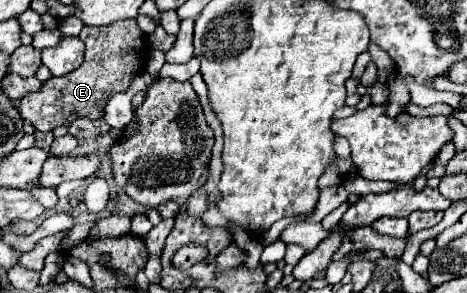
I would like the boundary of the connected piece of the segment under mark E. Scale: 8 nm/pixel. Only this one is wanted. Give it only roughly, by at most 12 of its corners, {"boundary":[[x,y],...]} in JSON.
{"boundary":[[136,19],[86,25],[86,61],[16,101],[42,133],[98,119],[128,89],[146,35]]}

